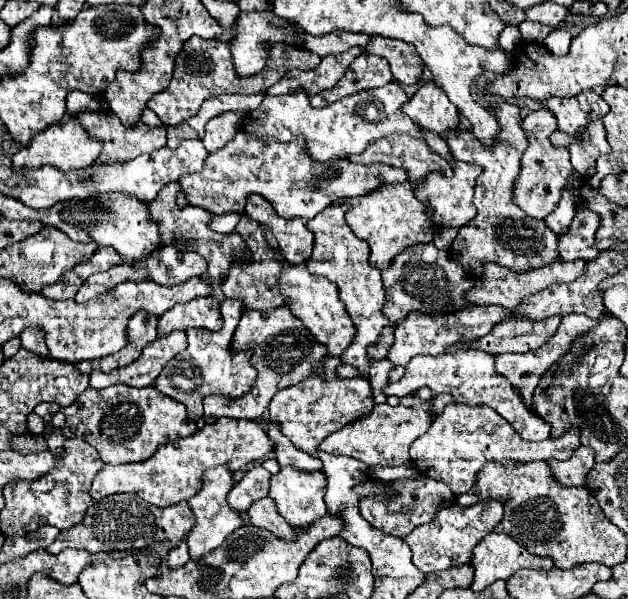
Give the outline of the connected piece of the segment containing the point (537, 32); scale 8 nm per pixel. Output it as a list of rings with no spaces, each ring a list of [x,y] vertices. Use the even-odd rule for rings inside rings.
[[[525,18],[525,20],[521,22],[521,26],[519,26],[519,30],[521,30],[521,34],[523,34],[523,38],[525,38],[527,42],[543,42],[545,36],[551,34],[553,30],[557,30],[557,28],[559,28],[559,26],[545,26],[545,24],[533,22],[533,20],[529,20],[529,18]]]

